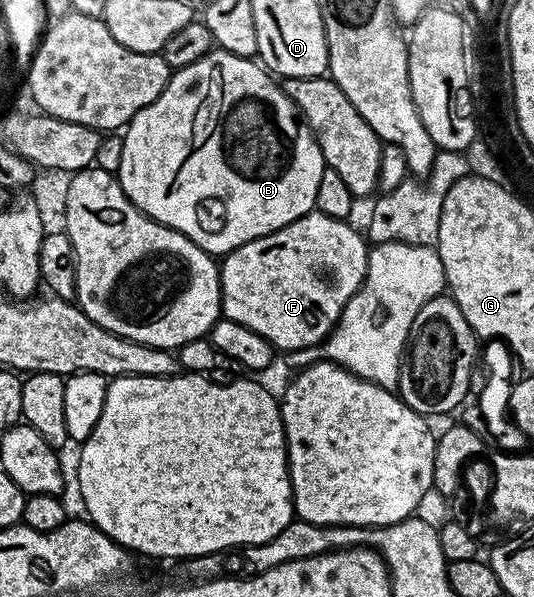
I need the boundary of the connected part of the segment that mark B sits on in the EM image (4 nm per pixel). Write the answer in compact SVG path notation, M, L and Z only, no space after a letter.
M220 50L207 53L203 58L199 58L199 62L191 62L191 66L176 69L170 75L163 94L159 94L159 98L155 98L155 102L151 102L146 108L134 114L124 129L122 160L115 175L121 181L129 201L155 222L173 228L210 254L234 252L239 246L260 236L265 236L268 232L279 230L283 226L303 218L308 212L314 211L319 194L319 178L323 178L326 169L325 159L303 113L295 106L292 98L285 93L284 87L276 82L278 83L256 59L248 56L236 56Z

